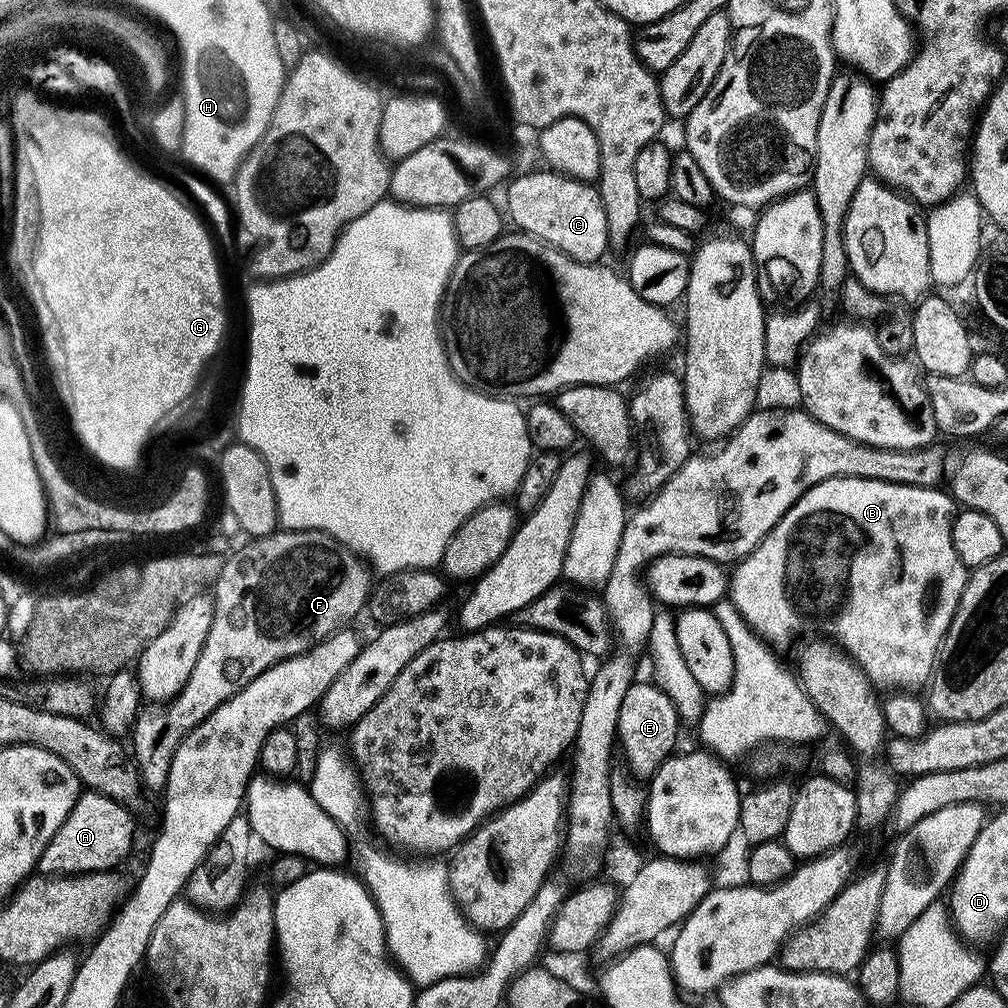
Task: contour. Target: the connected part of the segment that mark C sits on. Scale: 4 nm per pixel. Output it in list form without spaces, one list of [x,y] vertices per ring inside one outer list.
[[[555,170],[544,172],[528,172],[525,176],[509,179],[506,184],[508,193],[504,200],[508,203],[506,208],[507,219],[516,223],[515,227],[522,233],[536,237],[541,243],[557,248],[578,263],[595,264],[603,261],[604,251],[609,251],[607,236],[606,213],[602,208],[602,199],[597,189],[591,183],[583,180],[574,180],[571,176],[563,175]]]

